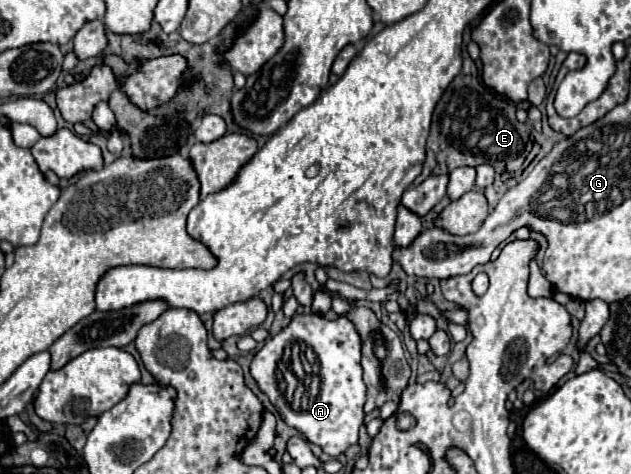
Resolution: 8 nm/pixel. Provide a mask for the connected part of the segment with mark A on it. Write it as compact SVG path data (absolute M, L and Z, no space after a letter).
M299 314L293 316L289 326L273 336L253 358L251 376L259 388L269 396L275 410L281 414L285 424L299 430L309 442L319 444L323 452L331 456L343 454L349 446L357 444L359 428L363 424L363 406L367 398L367 386L361 370L361 342L355 334L355 326L347 318L327 320L321 314Z

